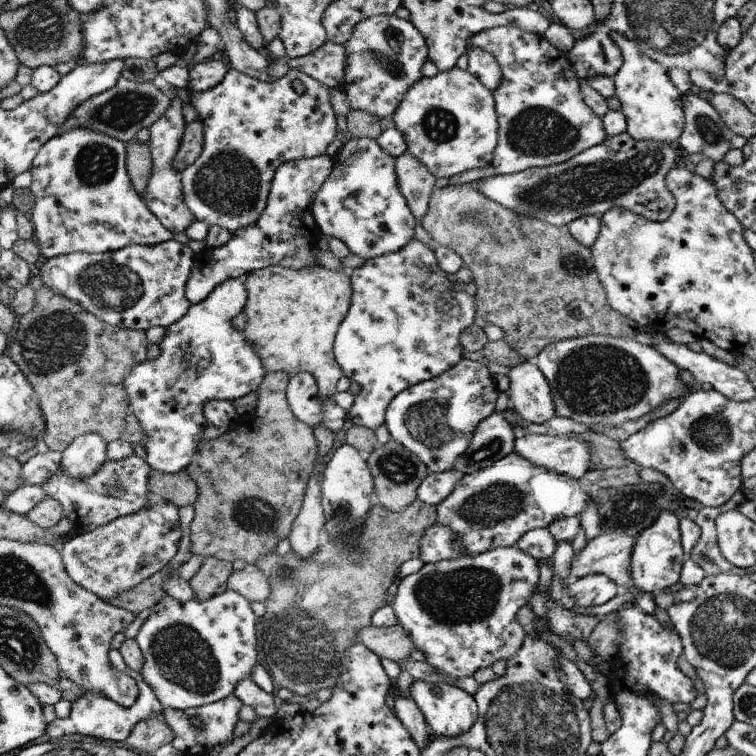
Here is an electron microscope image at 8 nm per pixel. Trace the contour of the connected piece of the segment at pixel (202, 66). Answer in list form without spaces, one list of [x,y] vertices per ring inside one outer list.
[[[227,59],[191,64],[188,66],[188,84],[185,90],[188,93],[210,90],[222,82],[229,68]]]

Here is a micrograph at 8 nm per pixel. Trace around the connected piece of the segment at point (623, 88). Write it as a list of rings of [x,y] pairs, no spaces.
[[[614,35],[613,44],[622,54],[622,66],[614,74],[613,82],[615,95],[622,104],[626,133],[636,141],[654,140],[677,147],[685,124],[684,96],[672,84],[668,69],[646,56],[634,40]]]

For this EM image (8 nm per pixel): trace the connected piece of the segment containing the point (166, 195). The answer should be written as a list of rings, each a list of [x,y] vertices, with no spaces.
[[[174,98],[170,102],[168,110],[164,110],[164,114],[158,120],[154,120],[154,124],[148,126],[149,142],[147,145],[153,156],[154,170],[152,176],[150,176],[146,192],[142,194],[148,208],[173,234],[186,231],[186,228],[189,228],[190,224],[193,224],[196,220],[193,212],[190,212],[190,209],[186,206],[185,200],[182,200],[181,173],[178,173],[173,165],[174,156],[177,156],[187,125],[183,108],[184,103],[178,98]]]

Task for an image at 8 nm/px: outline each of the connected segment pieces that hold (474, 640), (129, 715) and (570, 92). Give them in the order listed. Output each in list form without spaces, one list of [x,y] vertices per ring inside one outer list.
[[[518,546],[500,547],[480,555],[464,555],[454,560],[442,560],[436,564],[424,563],[416,573],[397,582],[397,594],[391,605],[397,624],[404,628],[416,650],[425,656],[438,674],[448,678],[468,678],[481,668],[492,667],[494,662],[508,660],[520,650],[527,629],[516,620],[517,613],[536,591],[540,563]]]
[[[112,649],[109,653],[110,664],[114,668],[118,668],[128,677],[131,677],[140,686],[140,695],[137,703],[132,707],[118,706],[113,700],[99,698],[94,692],[83,692],[78,700],[74,700],[71,706],[70,715],[67,718],[55,718],[46,728],[45,734],[50,739],[58,739],[64,734],[82,734],[83,736],[92,736],[99,740],[110,740],[114,743],[124,743],[133,733],[133,729],[137,727],[142,720],[148,718],[156,718],[158,714],[164,712],[164,708],[153,689],[145,682],[145,678],[140,673],[130,669],[125,664],[122,654],[118,649]]]
[[[500,26],[474,34],[469,47],[482,48],[492,54],[502,70],[502,81],[492,91],[498,122],[498,146],[494,150],[491,165],[495,175],[510,175],[530,168],[558,165],[602,144],[608,138],[602,118],[598,118],[584,103],[580,90],[582,80],[574,74],[568,54],[554,48],[544,36],[524,32],[514,26]]]

